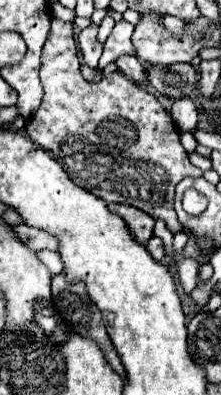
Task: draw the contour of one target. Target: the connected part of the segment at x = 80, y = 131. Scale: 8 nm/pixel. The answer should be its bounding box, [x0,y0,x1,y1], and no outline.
[25,18,203,232]

